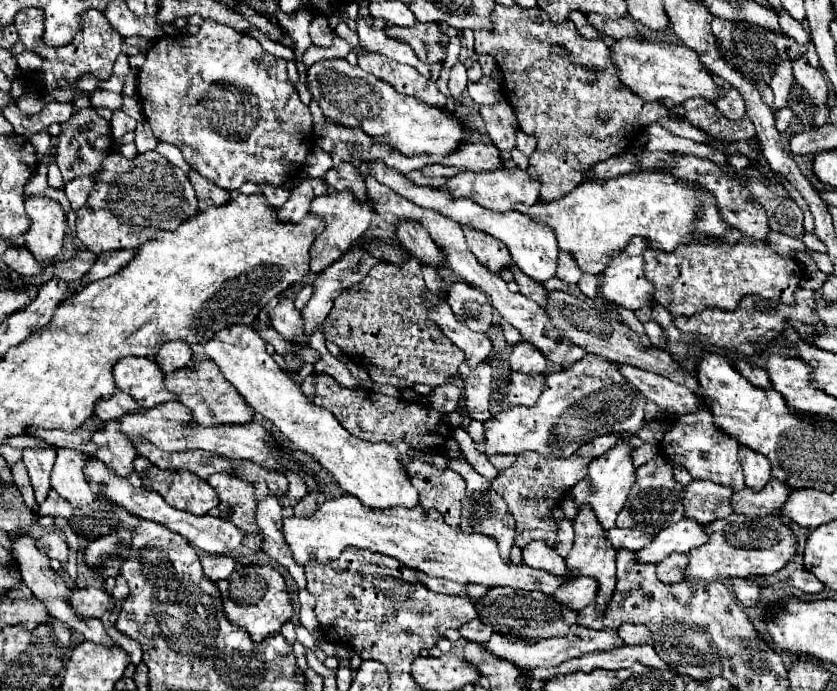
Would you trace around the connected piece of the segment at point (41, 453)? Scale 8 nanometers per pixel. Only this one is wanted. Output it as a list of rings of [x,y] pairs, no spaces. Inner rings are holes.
[[[39,446],[39,448],[25,448],[23,450],[23,462],[27,466],[37,504],[41,504],[51,490],[49,476],[51,476],[55,458],[57,458],[55,446]]]

